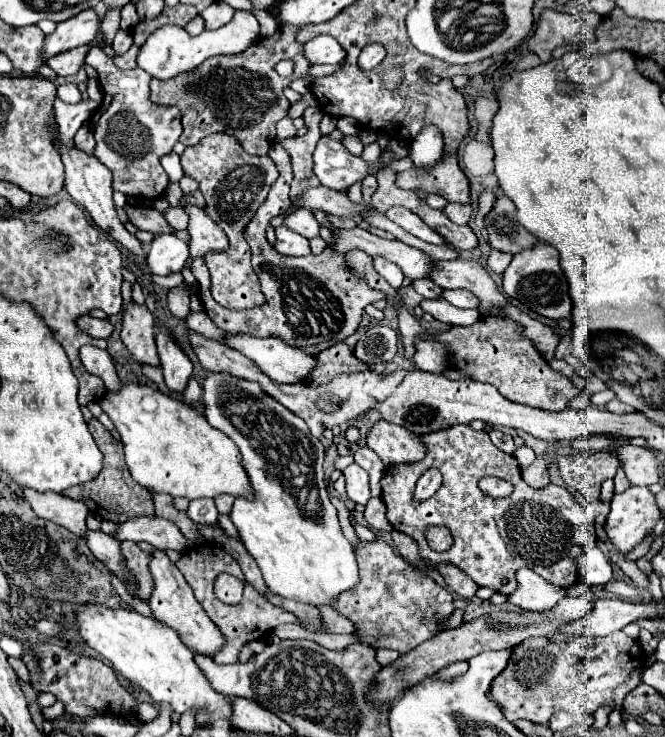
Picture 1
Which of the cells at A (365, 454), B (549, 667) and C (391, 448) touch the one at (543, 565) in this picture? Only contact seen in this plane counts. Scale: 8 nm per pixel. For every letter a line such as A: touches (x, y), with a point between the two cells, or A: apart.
A: touches (379, 481)
B: apart
C: touches (412, 461)

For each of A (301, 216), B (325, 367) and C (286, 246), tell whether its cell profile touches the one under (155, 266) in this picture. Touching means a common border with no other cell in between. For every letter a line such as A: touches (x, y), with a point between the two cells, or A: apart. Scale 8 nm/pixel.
A: apart
B: apart
C: apart

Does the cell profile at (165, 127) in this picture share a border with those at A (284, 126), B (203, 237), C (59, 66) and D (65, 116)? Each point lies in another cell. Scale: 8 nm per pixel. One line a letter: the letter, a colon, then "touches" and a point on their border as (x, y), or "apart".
A: apart
B: apart
C: touches (87, 53)
D: touches (92, 113)

